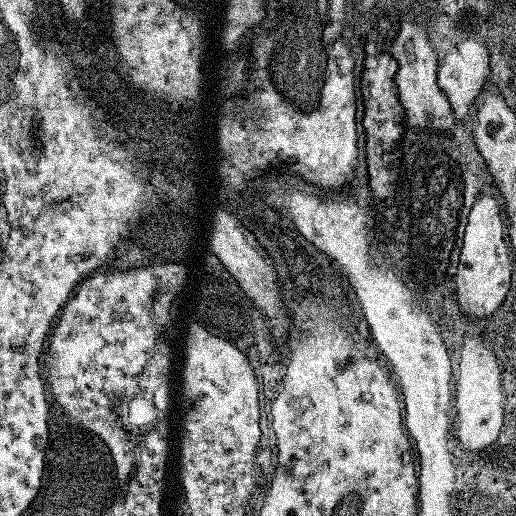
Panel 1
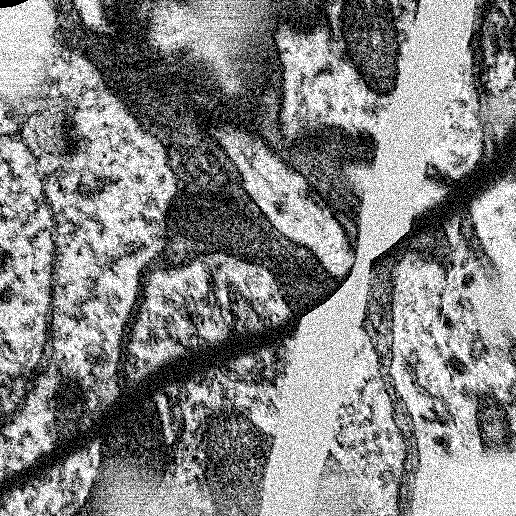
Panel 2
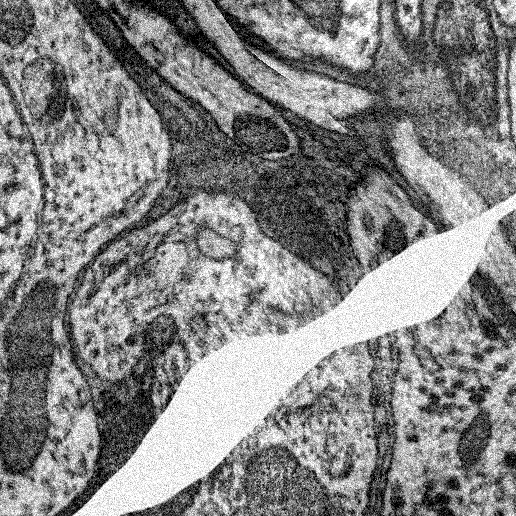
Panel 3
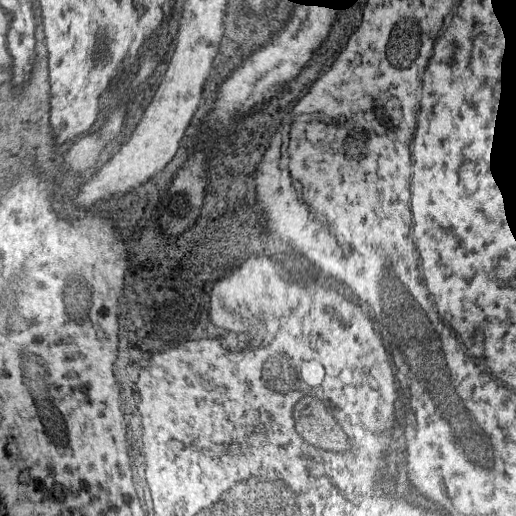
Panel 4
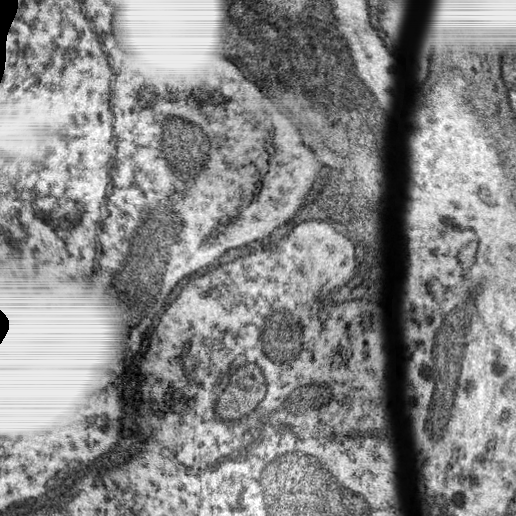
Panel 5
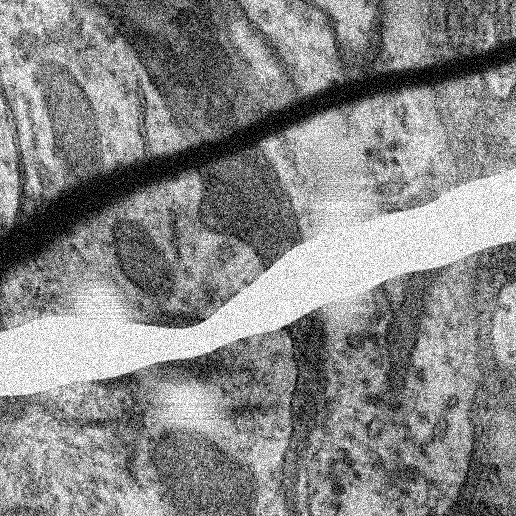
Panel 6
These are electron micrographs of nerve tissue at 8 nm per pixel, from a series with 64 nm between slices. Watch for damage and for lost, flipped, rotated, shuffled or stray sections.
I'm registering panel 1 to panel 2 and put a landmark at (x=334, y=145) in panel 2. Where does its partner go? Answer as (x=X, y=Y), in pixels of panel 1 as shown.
(x=244, y=159)

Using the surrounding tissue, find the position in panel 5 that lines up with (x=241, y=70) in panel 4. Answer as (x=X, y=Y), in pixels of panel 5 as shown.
(x=301, y=42)

